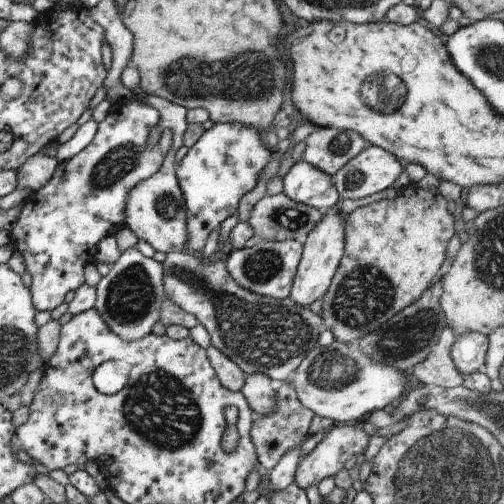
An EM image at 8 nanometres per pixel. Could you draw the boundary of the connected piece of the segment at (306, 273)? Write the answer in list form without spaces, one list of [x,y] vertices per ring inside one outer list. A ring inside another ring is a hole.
[[[334,206],[329,211],[323,211],[322,220],[318,221],[317,226],[305,237],[302,254],[296,269],[295,277],[288,298],[302,308],[308,308],[310,304],[321,299],[327,293],[333,276],[336,274],[341,256],[344,250],[344,222]]]

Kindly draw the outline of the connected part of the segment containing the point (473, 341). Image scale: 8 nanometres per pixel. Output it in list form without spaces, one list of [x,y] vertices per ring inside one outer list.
[[[464,331],[455,336],[449,357],[461,376],[483,370],[487,345],[486,336],[477,331]]]

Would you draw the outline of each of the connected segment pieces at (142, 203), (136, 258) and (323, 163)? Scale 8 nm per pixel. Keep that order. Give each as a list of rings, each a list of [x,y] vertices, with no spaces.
[[[169,150],[159,170],[150,178],[139,182],[139,185],[130,191],[123,212],[124,226],[127,226],[137,239],[149,243],[155,252],[163,254],[170,251],[186,252],[184,247],[188,240],[186,207],[174,168],[174,154],[172,150]]]
[[[137,248],[120,252],[119,259],[110,265],[109,272],[101,277],[95,288],[85,283],[74,290],[67,312],[75,315],[93,308],[111,330],[122,340],[133,341],[151,333],[155,321],[159,321],[160,307],[165,299],[162,288],[161,264],[145,258]]]
[[[317,127],[303,142],[302,161],[331,178],[369,146],[351,130],[330,127]]]

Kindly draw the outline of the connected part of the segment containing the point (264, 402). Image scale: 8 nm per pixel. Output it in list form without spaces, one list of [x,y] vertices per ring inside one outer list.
[[[265,374],[246,375],[240,389],[253,415],[263,415],[274,408],[275,384]]]

